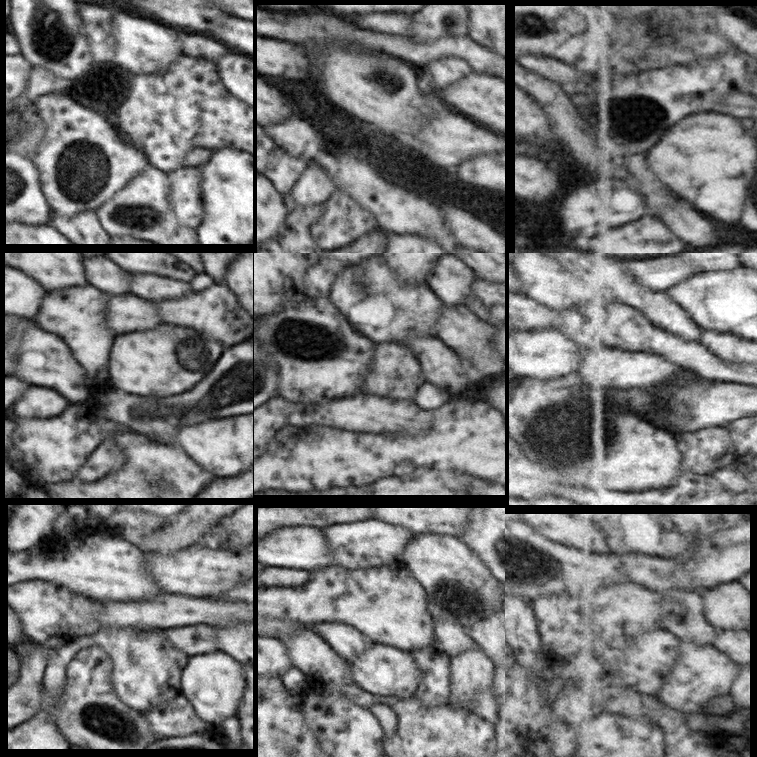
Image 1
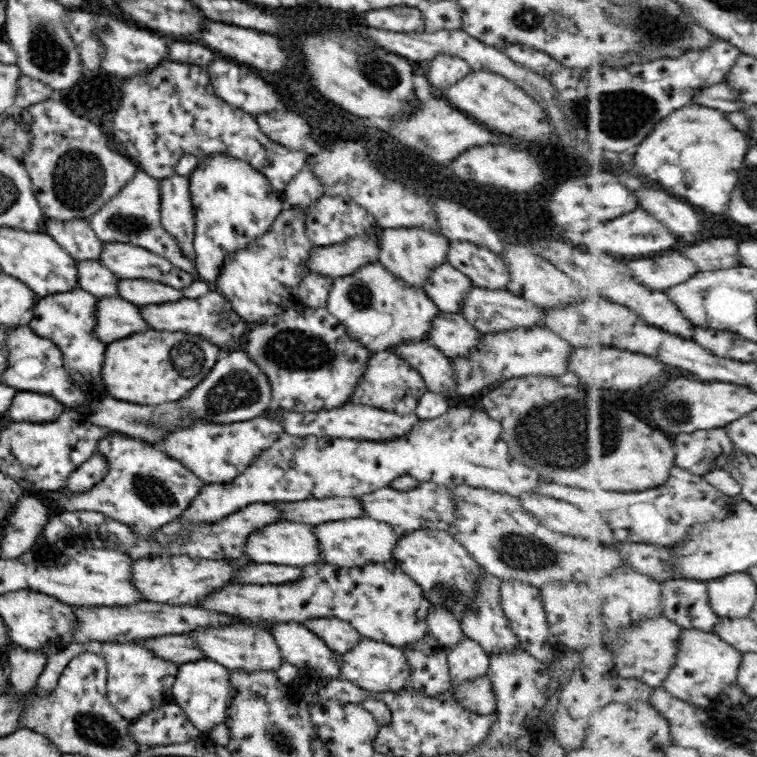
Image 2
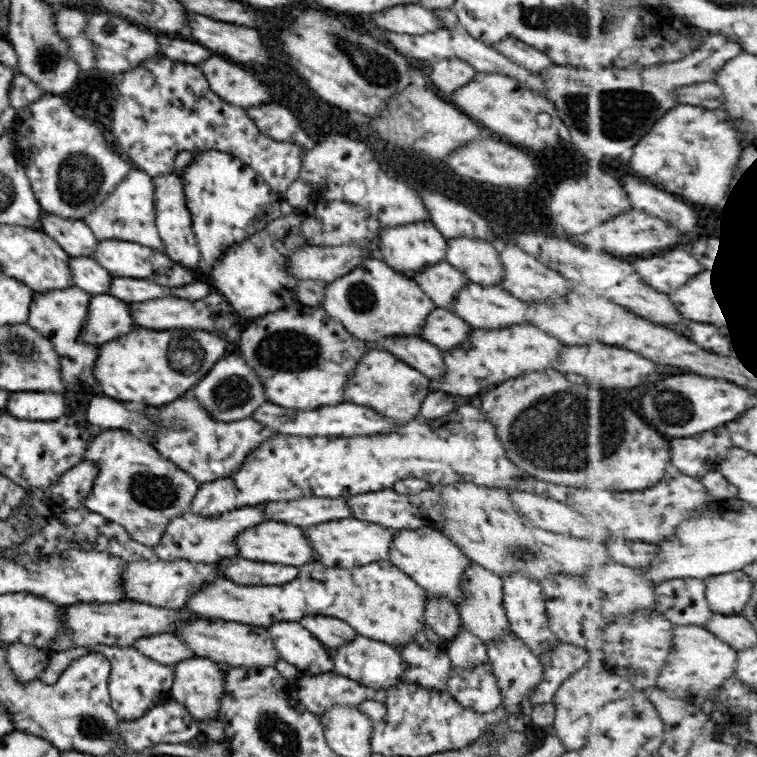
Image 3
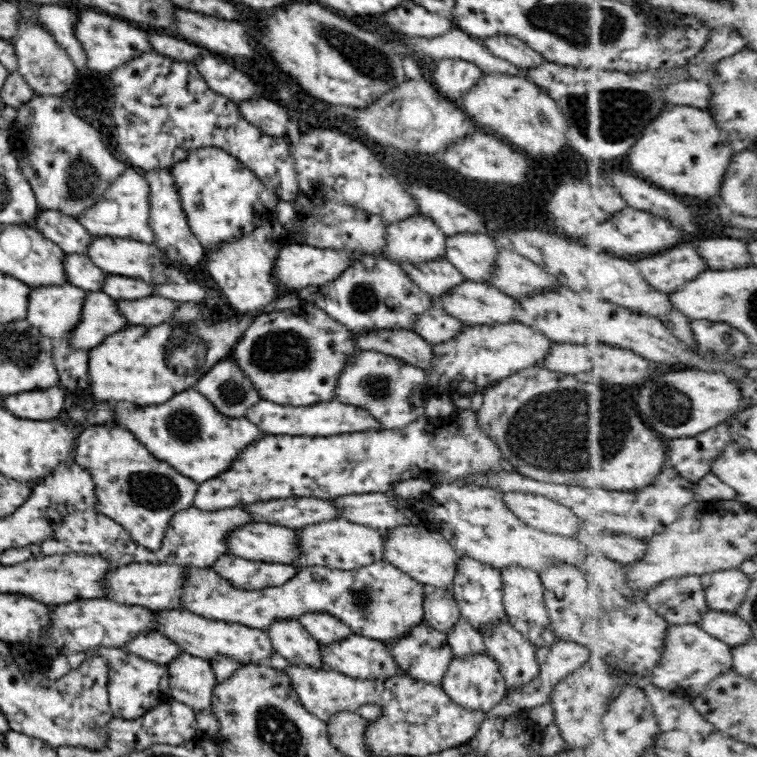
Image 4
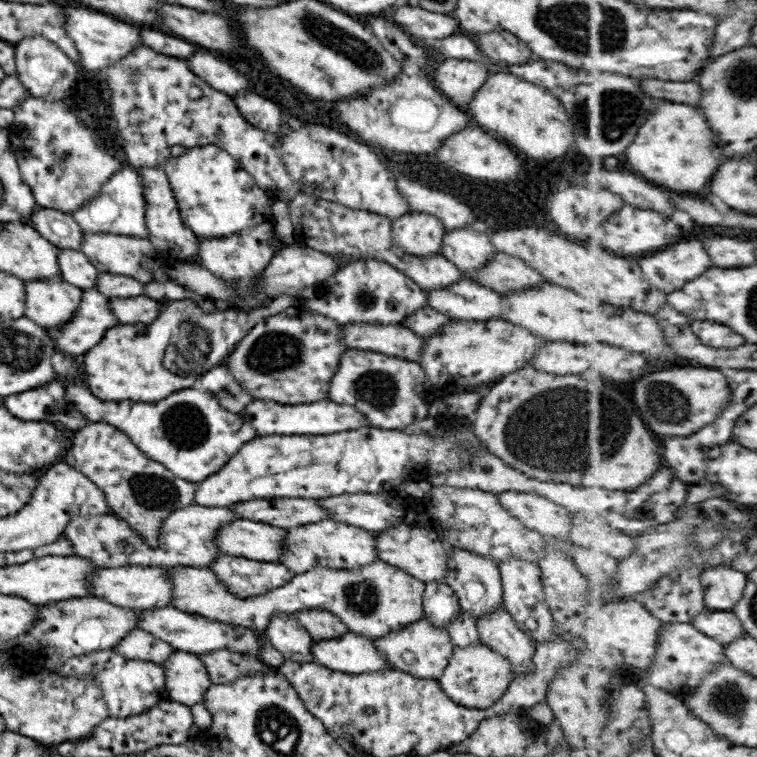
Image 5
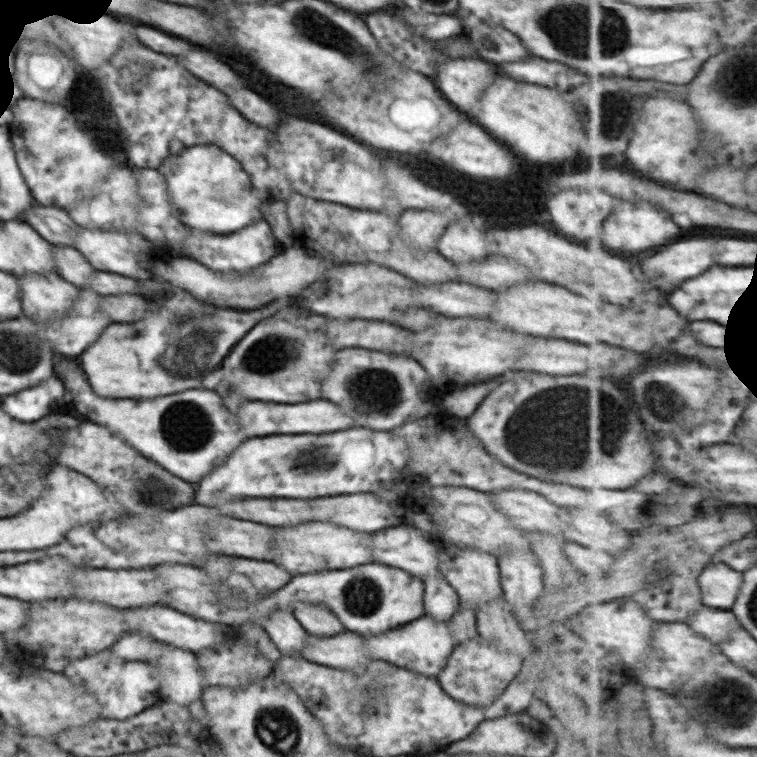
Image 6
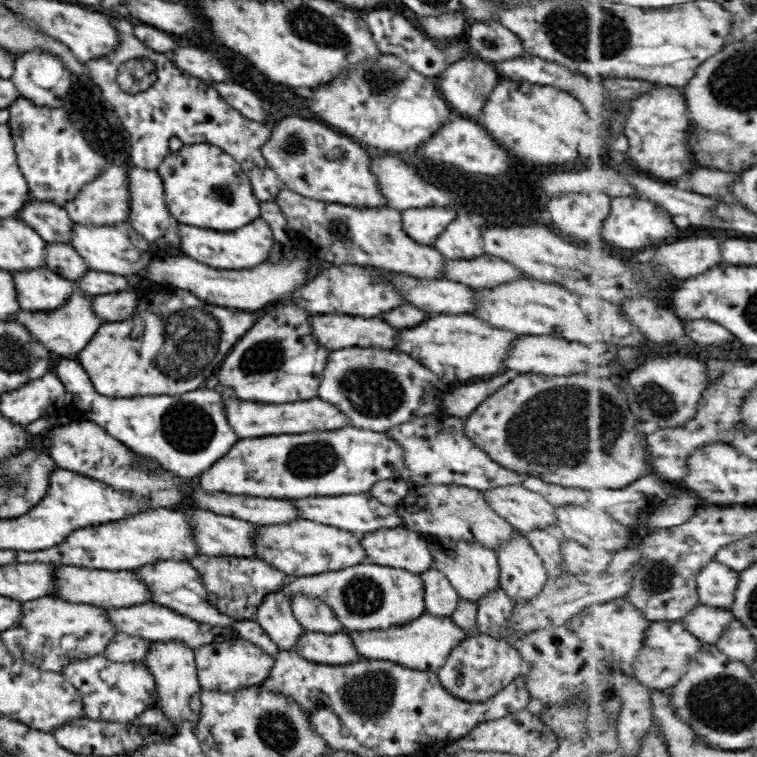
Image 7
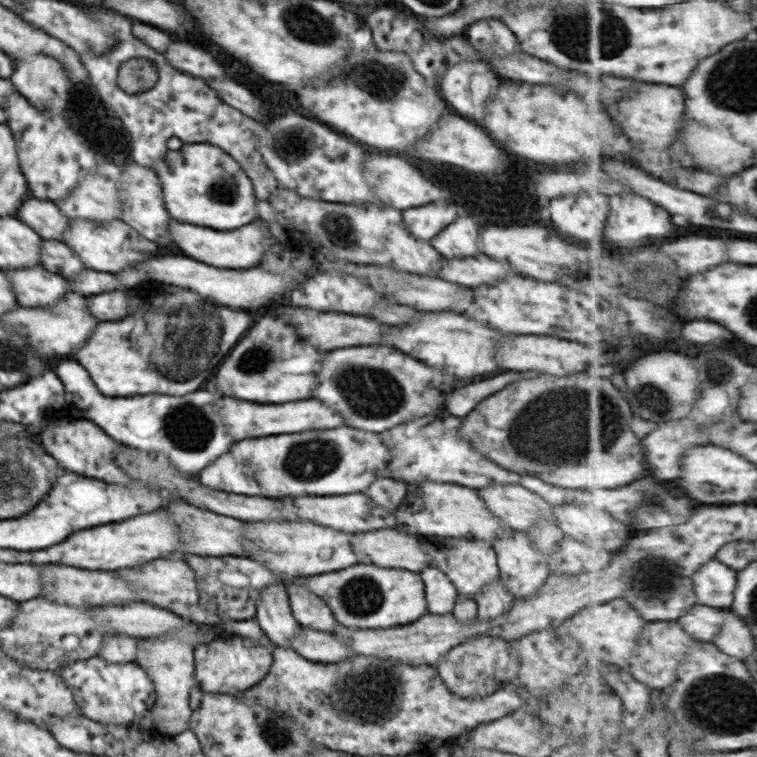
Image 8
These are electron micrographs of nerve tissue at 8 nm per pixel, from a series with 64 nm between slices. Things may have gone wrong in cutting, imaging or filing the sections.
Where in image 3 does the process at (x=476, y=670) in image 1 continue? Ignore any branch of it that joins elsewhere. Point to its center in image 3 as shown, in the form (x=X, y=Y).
(x=466, y=651)

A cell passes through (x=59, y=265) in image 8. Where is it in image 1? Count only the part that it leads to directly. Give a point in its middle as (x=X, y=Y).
(x=103, y=275)

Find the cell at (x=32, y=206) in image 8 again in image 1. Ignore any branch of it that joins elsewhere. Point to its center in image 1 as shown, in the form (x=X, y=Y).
(x=83, y=230)

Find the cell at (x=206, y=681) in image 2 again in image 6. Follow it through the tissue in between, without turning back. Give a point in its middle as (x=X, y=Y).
(x=180, y=682)

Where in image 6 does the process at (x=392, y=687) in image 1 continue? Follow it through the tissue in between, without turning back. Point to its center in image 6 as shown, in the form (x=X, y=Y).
(x=345, y=651)

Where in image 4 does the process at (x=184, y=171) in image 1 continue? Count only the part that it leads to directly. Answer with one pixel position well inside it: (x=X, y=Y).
(x=171, y=235)

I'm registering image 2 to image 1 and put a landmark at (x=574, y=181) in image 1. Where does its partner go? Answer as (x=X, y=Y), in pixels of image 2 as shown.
(x=565, y=176)

